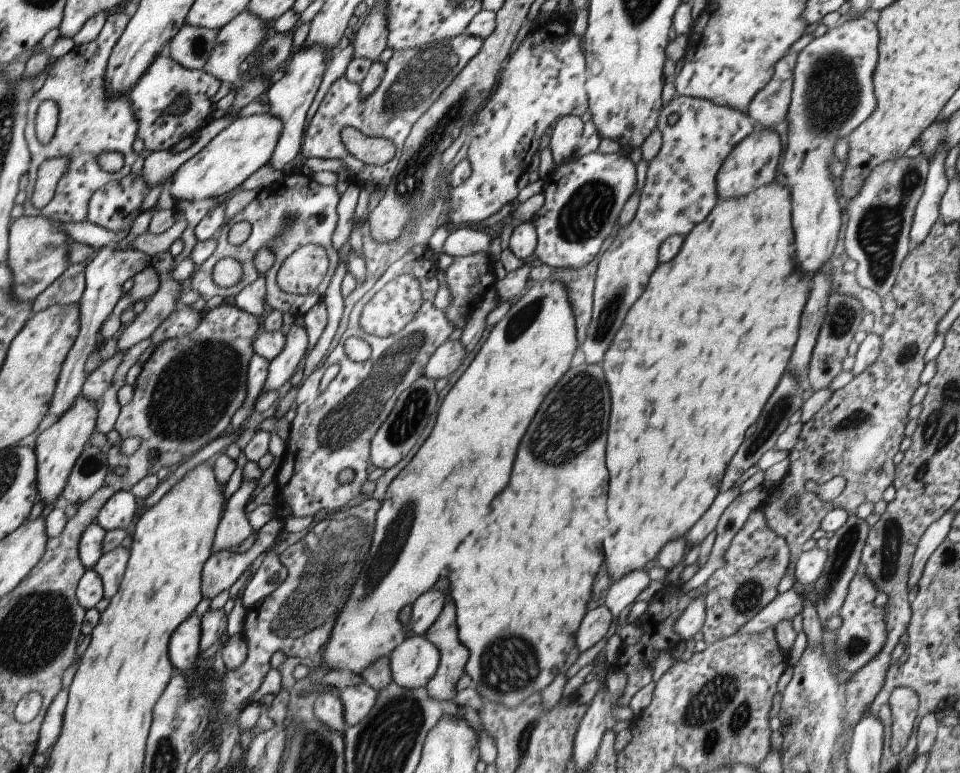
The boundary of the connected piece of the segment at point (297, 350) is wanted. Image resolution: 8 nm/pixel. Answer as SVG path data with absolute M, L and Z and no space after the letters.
M291 324L284 330L285 344L281 352L267 365L267 376L263 383L261 392L271 392L281 388L282 384L294 373L295 367L299 360L308 352L307 349L307 332L303 324Z

